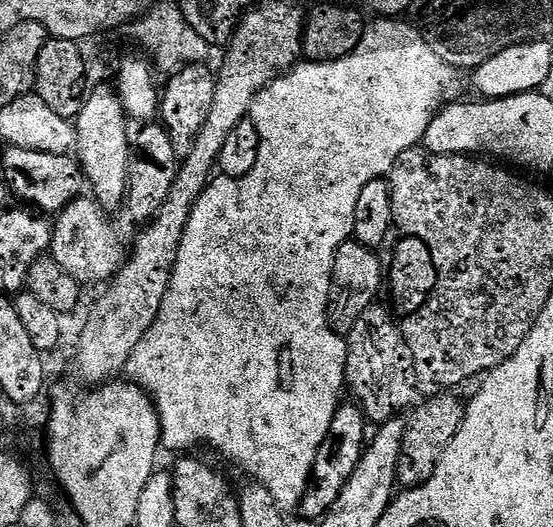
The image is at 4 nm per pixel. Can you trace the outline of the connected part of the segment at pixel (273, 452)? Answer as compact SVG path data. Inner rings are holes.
M379 17L375 20L377 21L372 24L370 22L364 28L361 43L355 48L353 53L345 55L336 61L296 64L294 69L284 73L282 77L277 78L276 81L272 81L271 84L266 85L266 87L255 96L255 101L251 104L249 120L253 123L253 127L259 136L257 163L253 167L253 171L249 171L249 175L230 179L215 179L203 188L202 195L196 199L195 206L191 209L191 214L187 220L187 226L183 232L183 238L179 240L179 250L177 251L175 267L171 270L171 285L168 287L165 299L161 303L157 319L153 323L153 327L149 327L149 331L141 339L141 343L137 343L137 347L133 351L133 355L130 361L128 361L125 370L126 376L130 378L134 384L138 385L140 389L149 394L156 408L156 414L159 417L160 444L164 450L191 449L198 441L203 445L208 445L211 449L216 449L221 456L228 457L231 461L236 461L245 472L252 473L252 475L259 480L256 482L270 493L272 501L283 511L288 511L287 509L292 509L293 511L298 508L301 500L301 490L305 489L307 486L307 475L311 471L313 459L317 455L319 445L323 442L323 438L327 436L335 410L338 409L341 404L341 398L339 398L339 385L341 389L341 378L345 373L345 341L340 334L335 333L331 329L331 326L327 324L327 296L331 290L331 268L335 262L335 253L342 247L344 241L352 236L353 211L357 211L357 199L361 199L361 191L365 191L365 187L371 181L378 181L386 178L388 174L390 174L393 163L397 163L397 159L405 150L416 148L422 142L423 135L428 129L429 123L434 119L442 106L454 104L457 100L462 98L460 95L463 91L463 83L460 79L460 77L462 77L460 72L455 69L454 66L445 63L428 47L426 38L420 33L420 30L418 33L415 28L405 23L399 23L398 21L400 20L394 18Z

